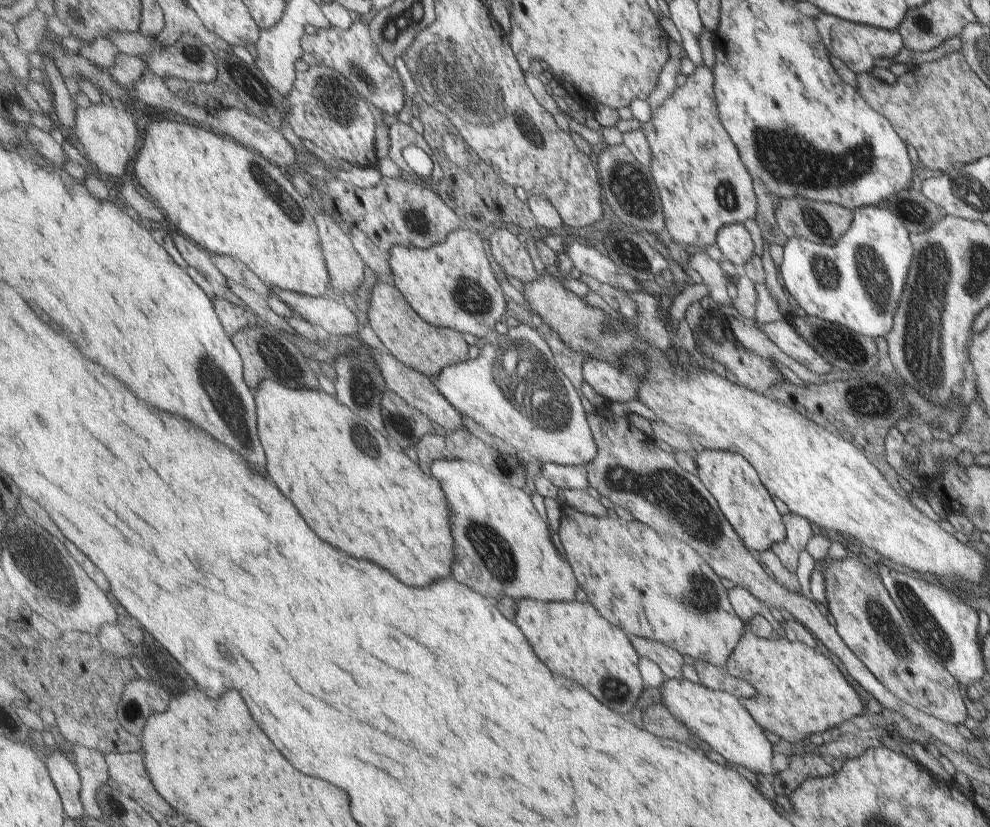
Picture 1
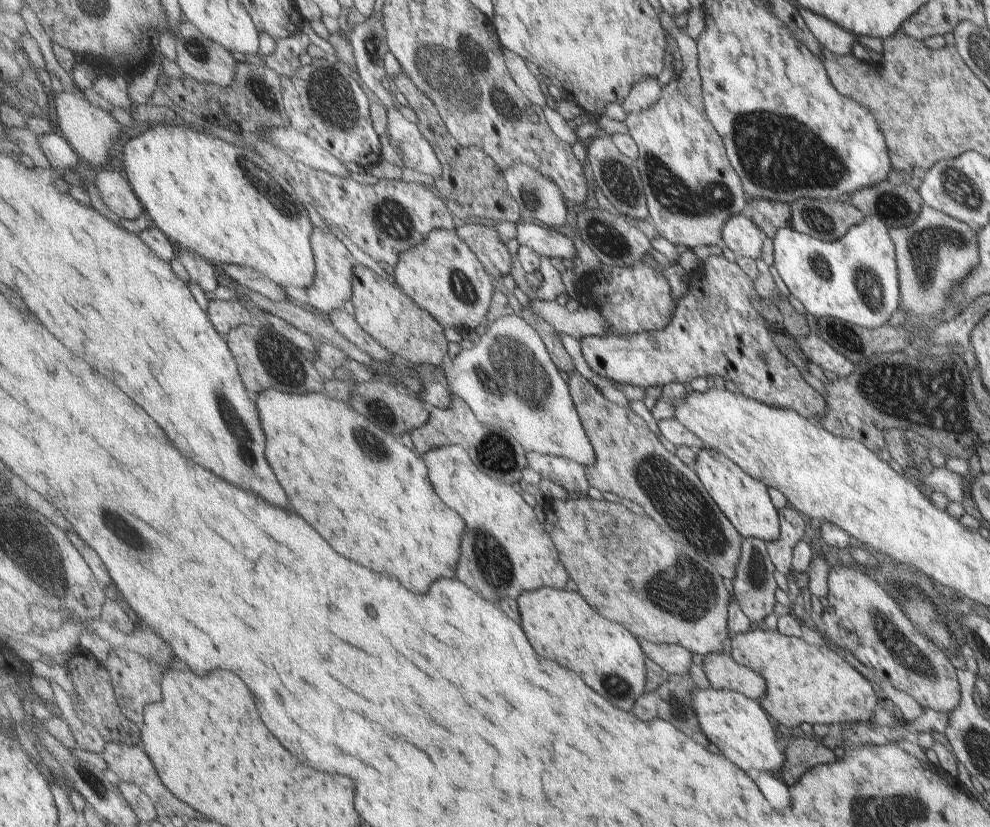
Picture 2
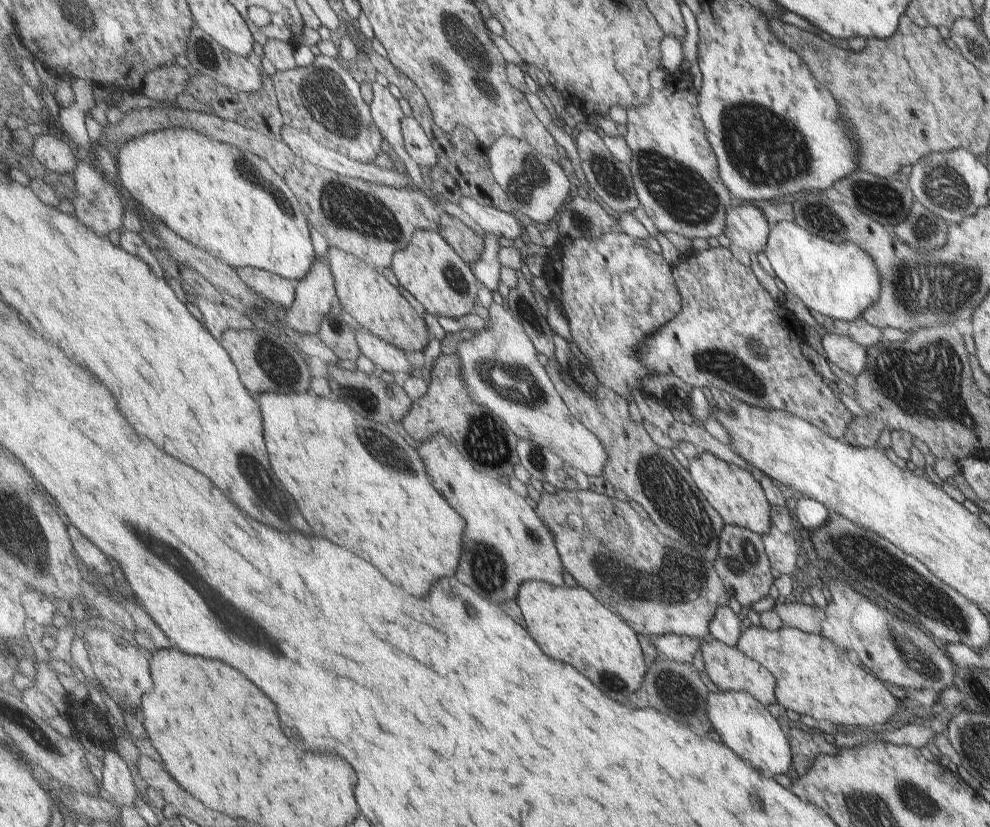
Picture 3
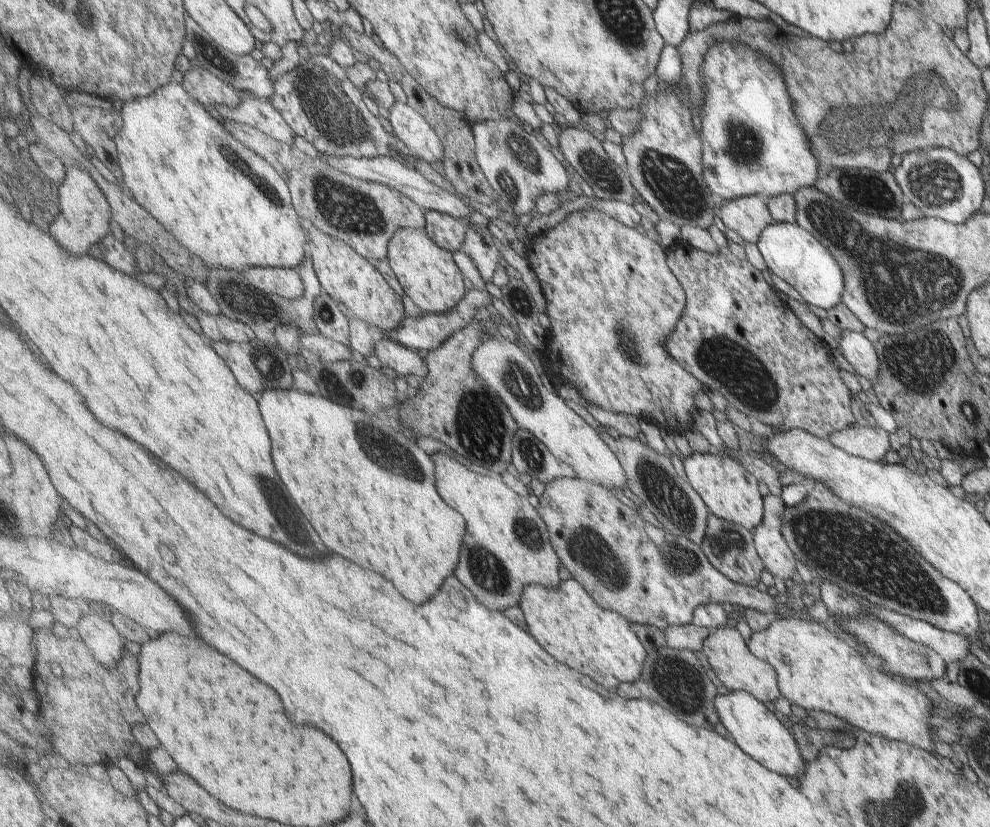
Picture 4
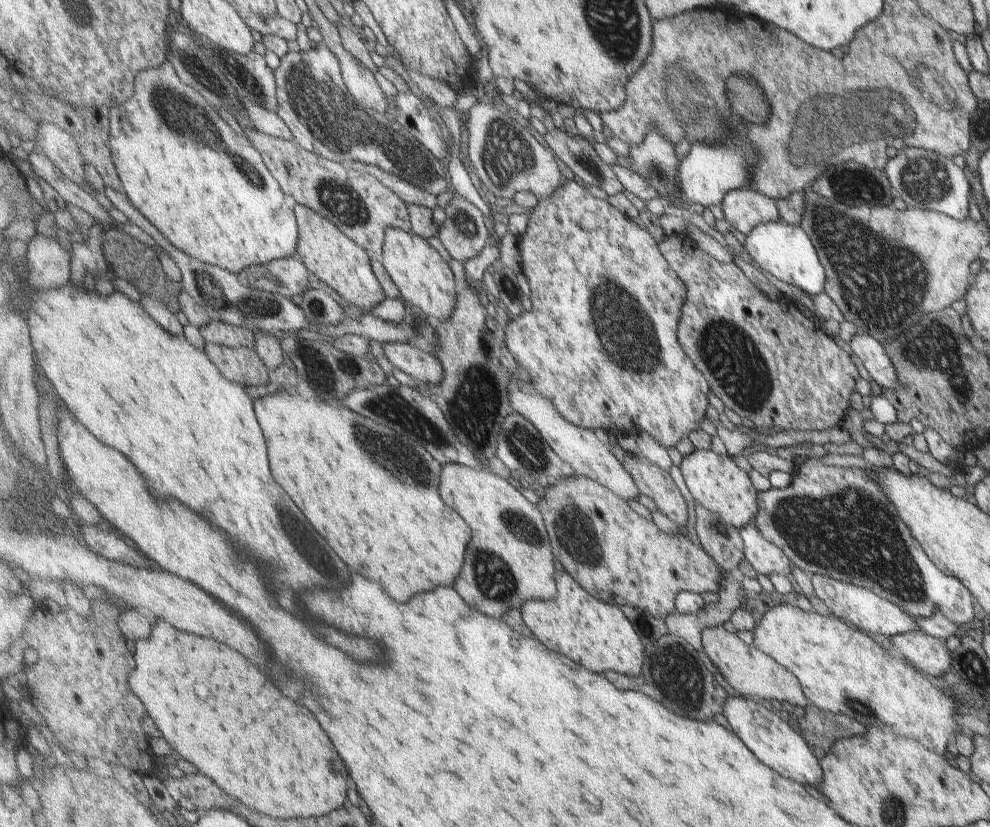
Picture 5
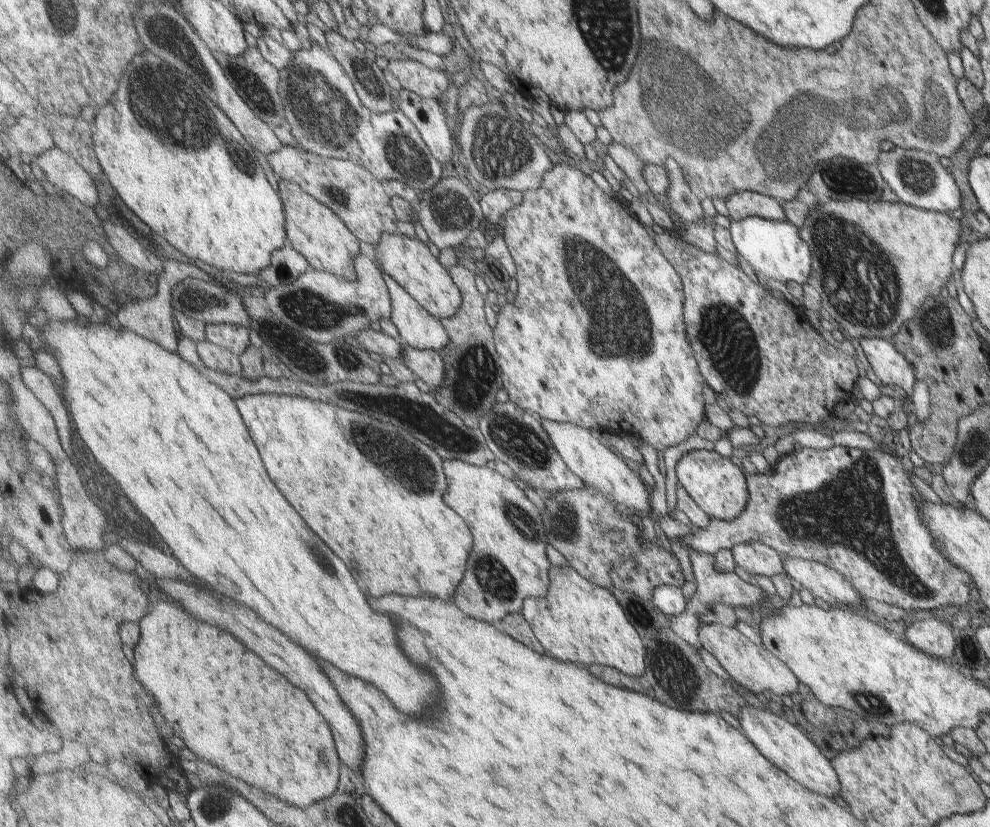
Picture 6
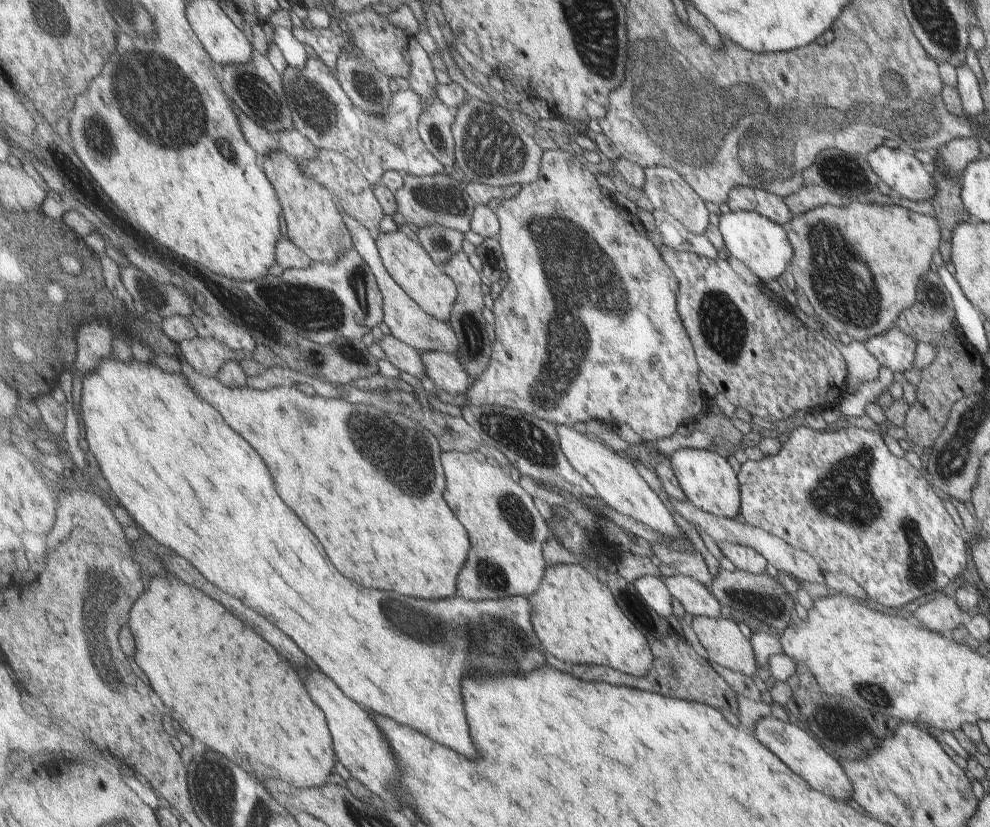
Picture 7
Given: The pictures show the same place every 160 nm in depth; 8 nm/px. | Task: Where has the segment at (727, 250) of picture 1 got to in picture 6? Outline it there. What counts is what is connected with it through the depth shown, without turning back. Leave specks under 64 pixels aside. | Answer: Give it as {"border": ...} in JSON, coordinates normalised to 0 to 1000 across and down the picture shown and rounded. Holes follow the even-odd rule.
{"border":[[[747,231],[740,233],[731,243],[739,266],[748,266],[748,264],[756,264],[757,261],[786,268],[794,266],[790,245],[776,236],[760,231]]]}

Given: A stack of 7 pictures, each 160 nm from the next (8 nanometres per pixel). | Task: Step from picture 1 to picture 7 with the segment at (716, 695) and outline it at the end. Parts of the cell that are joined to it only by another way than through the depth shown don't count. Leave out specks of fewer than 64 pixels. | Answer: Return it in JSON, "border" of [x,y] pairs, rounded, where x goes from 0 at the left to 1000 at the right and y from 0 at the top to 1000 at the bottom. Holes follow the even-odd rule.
{"border":[[[780,866],[767,868],[761,883],[765,892],[769,892],[769,897],[773,897],[773,902],[777,902],[777,907],[781,907],[781,912],[785,912],[785,917],[789,917],[793,926],[797,926],[797,931],[805,931],[805,936],[809,936],[809,941],[813,941],[813,946],[817,946],[821,955],[829,955],[829,960],[841,960],[841,965],[845,967],[852,967],[860,960],[857,936],[852,933],[852,929],[847,929],[847,924],[813,883],[803,880],[803,875],[789,873]]]}

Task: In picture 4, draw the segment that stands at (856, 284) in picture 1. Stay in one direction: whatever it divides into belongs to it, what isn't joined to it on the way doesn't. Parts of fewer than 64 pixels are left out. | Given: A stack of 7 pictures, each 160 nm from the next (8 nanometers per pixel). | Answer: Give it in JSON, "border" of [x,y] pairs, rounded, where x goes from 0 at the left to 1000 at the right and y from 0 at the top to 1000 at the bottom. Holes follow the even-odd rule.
{"border":[[[781,268],[768,283],[768,289],[763,296],[771,312],[774,326],[803,349],[814,368],[831,375],[848,369],[849,356],[853,354],[852,329],[827,290],[811,274],[804,270]]]}

